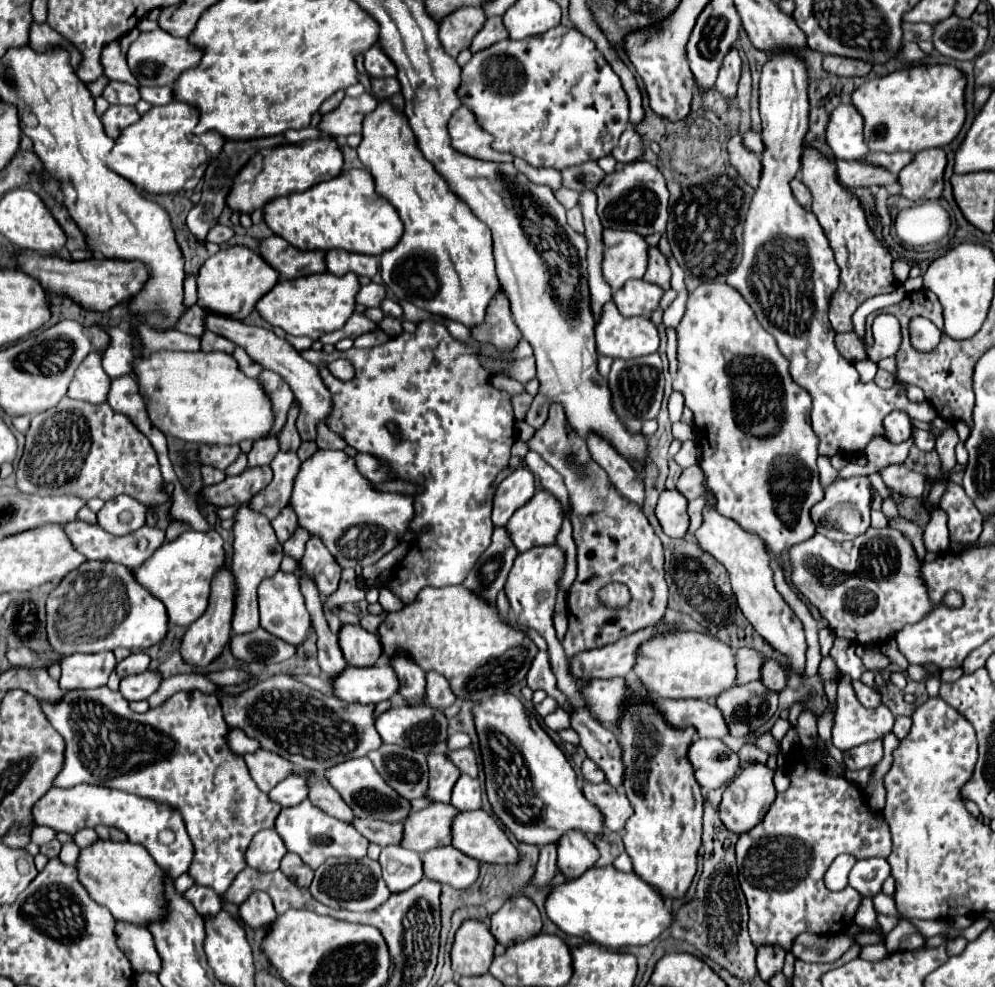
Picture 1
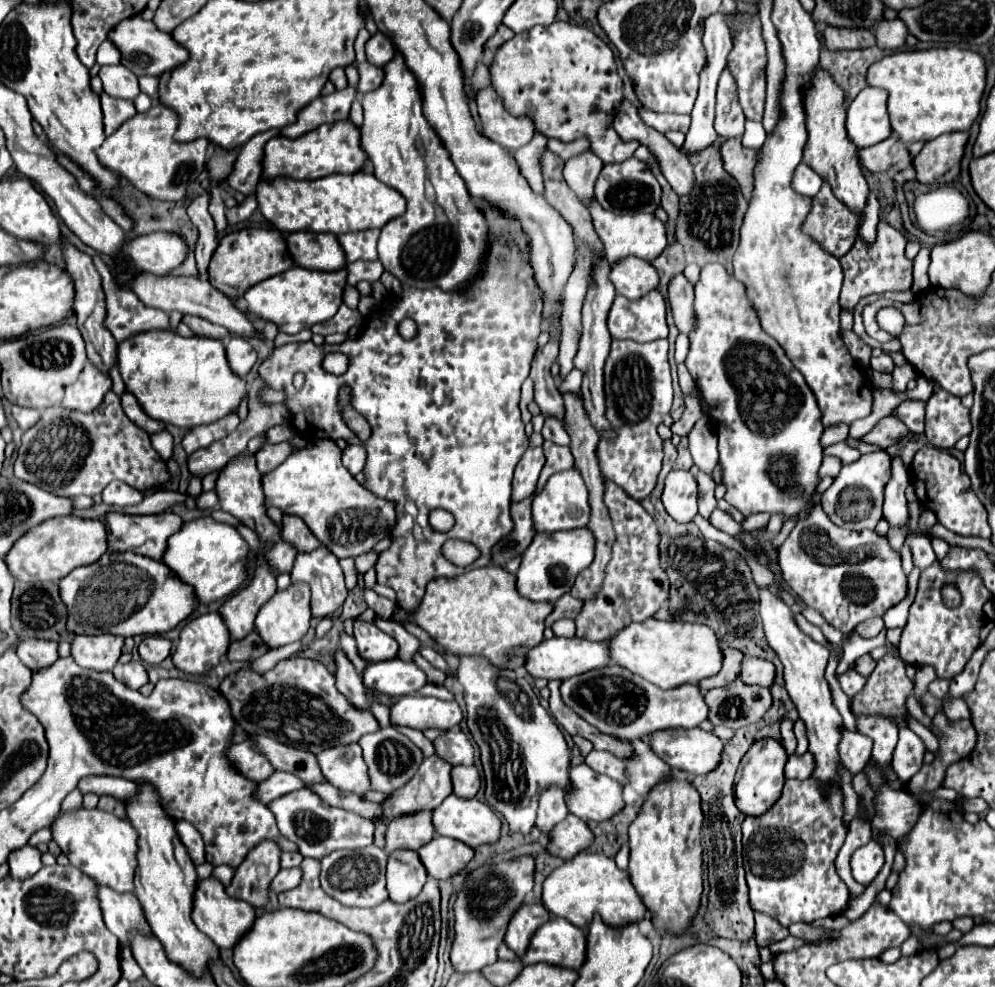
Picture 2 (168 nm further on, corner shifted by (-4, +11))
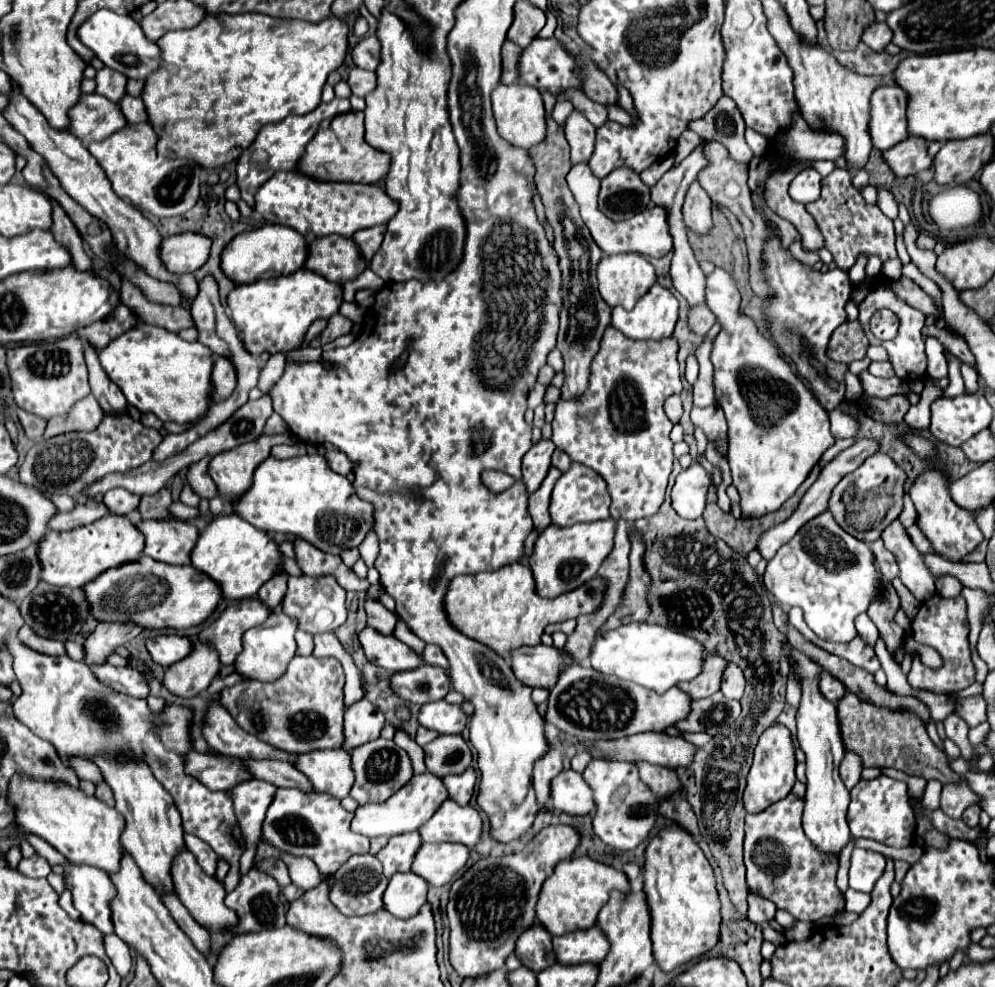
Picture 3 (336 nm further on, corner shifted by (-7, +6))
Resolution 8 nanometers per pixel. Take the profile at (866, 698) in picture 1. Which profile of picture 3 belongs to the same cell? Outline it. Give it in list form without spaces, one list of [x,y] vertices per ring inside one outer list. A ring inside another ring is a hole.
[[[824,673],[822,681],[820,681],[820,691],[824,693],[824,697],[828,697],[828,701],[840,701],[840,697],[846,695],[846,685],[842,681],[838,681],[836,677],[832,677],[830,673]]]

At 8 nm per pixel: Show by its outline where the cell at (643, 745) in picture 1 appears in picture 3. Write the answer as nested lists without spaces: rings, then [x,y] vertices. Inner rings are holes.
[[[674,823],[660,829],[660,833],[648,841],[642,869],[644,869],[644,895],[646,895],[646,901],[650,907],[650,915],[652,915],[650,939],[654,945],[654,959],[662,971],[672,971],[674,967],[678,967],[694,957],[700,957],[702,953],[712,949],[712,945],[716,945],[716,941],[718,941],[720,901],[718,901],[718,893],[716,893],[714,871],[712,871],[708,859],[704,857],[702,849],[694,841],[694,837],[686,829],[682,829],[680,825],[674,825]]]

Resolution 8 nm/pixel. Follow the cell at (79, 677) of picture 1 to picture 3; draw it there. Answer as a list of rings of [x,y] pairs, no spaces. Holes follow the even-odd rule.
[[[98,625],[84,643],[84,663],[104,665],[106,659],[116,653],[118,647],[134,639],[142,629],[138,625]]]

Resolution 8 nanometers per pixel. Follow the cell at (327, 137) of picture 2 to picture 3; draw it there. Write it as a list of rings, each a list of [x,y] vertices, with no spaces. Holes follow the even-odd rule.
[[[348,111],[340,117],[326,119],[314,139],[308,143],[306,153],[296,163],[296,171],[318,181],[350,181],[350,183],[376,183],[388,173],[390,157],[372,149],[364,141],[364,113]]]

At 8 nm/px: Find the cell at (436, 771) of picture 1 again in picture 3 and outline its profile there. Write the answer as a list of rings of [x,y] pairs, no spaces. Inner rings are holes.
[[[426,771],[420,775],[414,775],[408,785],[404,785],[400,791],[396,791],[388,801],[382,803],[368,803],[358,807],[356,817],[352,821],[352,831],[366,835],[366,837],[378,837],[378,835],[400,835],[400,833],[408,833],[408,831],[416,831],[420,829],[434,813],[436,809],[448,799],[448,791],[442,783],[440,777],[436,777],[434,773]]]

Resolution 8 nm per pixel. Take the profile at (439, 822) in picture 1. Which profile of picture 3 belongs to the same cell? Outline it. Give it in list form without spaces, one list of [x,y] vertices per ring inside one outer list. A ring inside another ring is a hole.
[[[418,831],[394,835],[388,841],[388,845],[380,849],[380,853],[376,855],[384,865],[384,875],[392,877],[392,873],[396,871],[410,871],[420,845],[422,845],[422,839]]]

